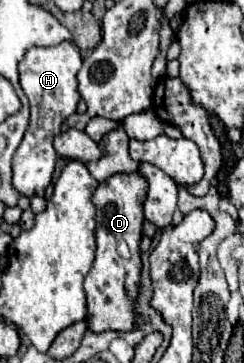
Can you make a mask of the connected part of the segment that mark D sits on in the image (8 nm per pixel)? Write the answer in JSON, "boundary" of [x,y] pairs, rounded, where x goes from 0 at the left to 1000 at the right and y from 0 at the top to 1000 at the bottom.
{"boundary":[[[574,471],[443,488],[402,510],[377,554],[393,570],[393,713],[344,769],[361,824],[352,895],[369,912],[549,912],[566,901],[557,824],[574,807],[574,658],[590,620],[590,537],[607,499]]]}

